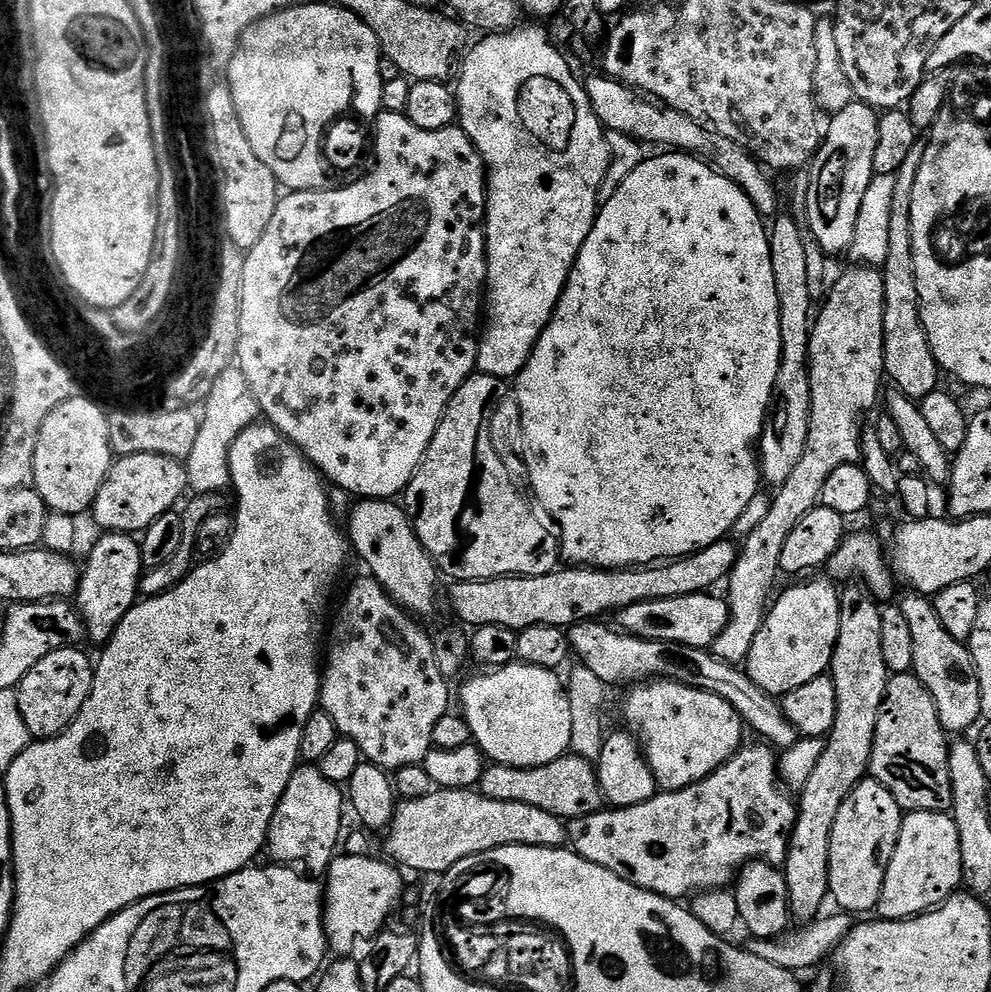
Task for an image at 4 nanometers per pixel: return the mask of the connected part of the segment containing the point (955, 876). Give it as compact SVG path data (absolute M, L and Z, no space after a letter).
M909 812L900 827L898 846L894 846L894 858L890 858L890 866L886 866L886 882L882 882L882 894L875 911L881 920L911 920L913 916L931 912L957 895L963 878L962 846L958 840L956 821L946 812Z

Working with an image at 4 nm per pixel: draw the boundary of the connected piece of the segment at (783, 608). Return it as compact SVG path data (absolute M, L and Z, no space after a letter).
M823 579L808 580L786 589L771 601L767 609L746 661L749 678L754 686L762 686L766 694L782 698L790 694L790 690L814 682L814 678L831 669L834 646L840 633L841 593L831 579Z

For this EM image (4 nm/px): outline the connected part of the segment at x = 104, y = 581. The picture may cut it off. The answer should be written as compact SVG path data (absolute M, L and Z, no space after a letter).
M126 532L100 534L96 545L88 552L88 561L83 561L80 586L74 597L89 641L92 639L97 646L107 644L122 618L126 618L141 599L140 579L145 574L140 540L135 535Z

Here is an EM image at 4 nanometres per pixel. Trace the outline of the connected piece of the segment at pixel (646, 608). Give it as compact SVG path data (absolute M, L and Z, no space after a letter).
M699 592L698 594L690 594L686 598L662 598L661 600L651 600L650 602L638 602L634 606L626 606L618 613L618 624L623 631L628 632L632 636L638 638L646 638L647 640L661 640L667 644L681 644L682 646L698 646L699 648L711 649L714 638L718 638L718 634L722 634L722 630L726 630L726 622L728 621L728 601L727 599L721 598L720 600L716 594L709 594L708 592Z

